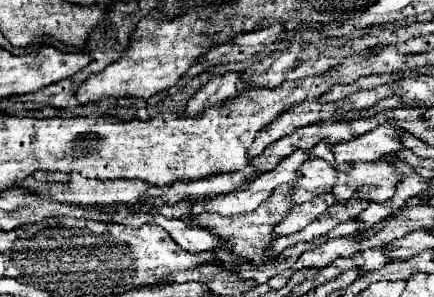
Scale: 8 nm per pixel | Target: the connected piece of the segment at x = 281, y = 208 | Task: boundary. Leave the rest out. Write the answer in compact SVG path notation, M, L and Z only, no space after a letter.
M277 187L277 189L273 189L271 197L251 213L241 213L241 215L231 215L231 217L219 215L219 213L201 213L201 215L193 217L193 223L215 233L219 239L229 243L231 251L235 251L243 261L251 263L251 255L253 255L255 257L253 263L257 267L263 267L265 263L275 263L275 259L271 259L271 261L263 259L263 253L269 247L269 243L273 241L273 225L277 225L277 221L281 221L281 217L285 217L285 213L289 213L291 207L293 207L293 203L289 199L289 187L285 187L285 189Z

